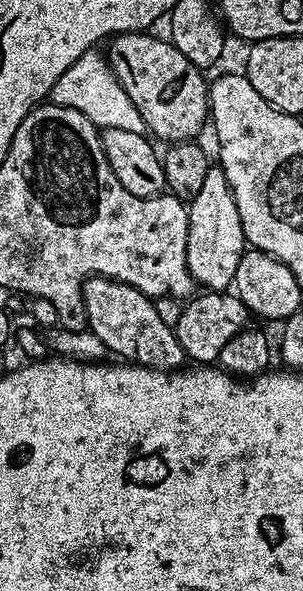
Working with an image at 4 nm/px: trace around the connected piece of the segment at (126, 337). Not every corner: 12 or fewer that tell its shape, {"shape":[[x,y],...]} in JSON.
{"shape":[[110,276],[83,291],[87,328],[125,362],[180,369],[154,301]]}

